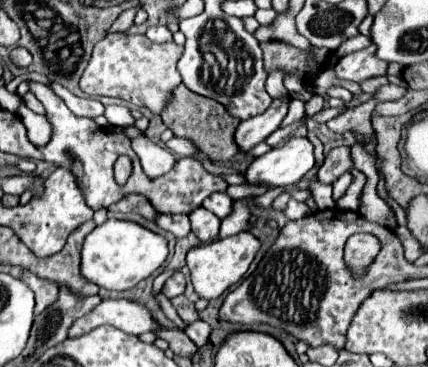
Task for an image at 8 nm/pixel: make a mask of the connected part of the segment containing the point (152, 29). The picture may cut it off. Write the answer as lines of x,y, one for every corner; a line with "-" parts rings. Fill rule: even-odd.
150,25
146,29
146,37
150,41
156,41
156,43
164,43
164,41
172,41
172,33
164,27
164,25

